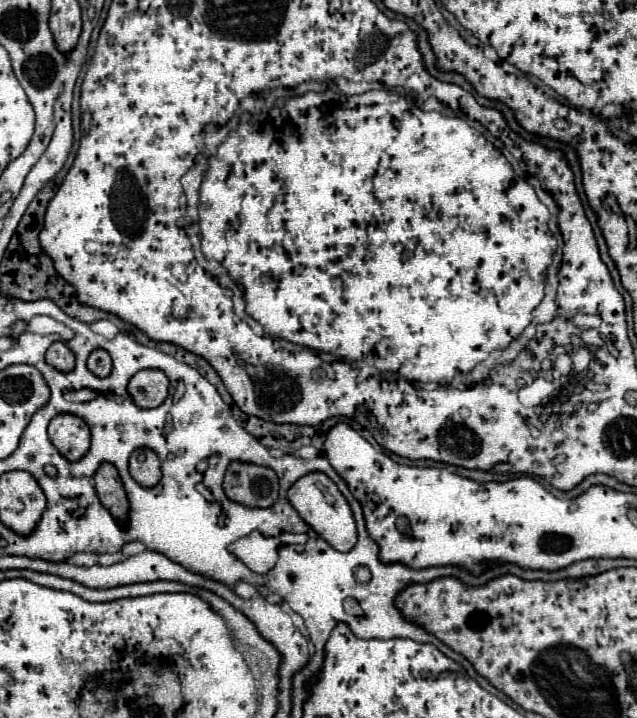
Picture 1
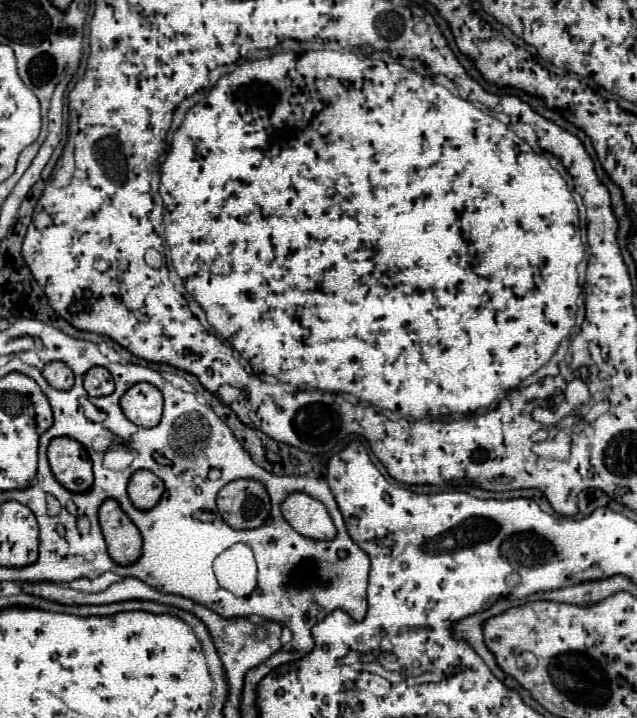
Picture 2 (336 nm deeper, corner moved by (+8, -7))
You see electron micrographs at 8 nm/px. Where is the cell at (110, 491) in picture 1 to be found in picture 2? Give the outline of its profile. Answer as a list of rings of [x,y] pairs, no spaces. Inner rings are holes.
[[[107,499],[99,509],[99,523],[109,549],[109,557],[117,565],[131,565],[141,557],[141,535],[117,501]]]

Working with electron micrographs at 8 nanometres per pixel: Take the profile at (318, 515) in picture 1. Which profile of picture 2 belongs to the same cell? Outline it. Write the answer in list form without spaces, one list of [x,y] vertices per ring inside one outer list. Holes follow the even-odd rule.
[[[305,493],[289,495],[281,503],[281,513],[287,519],[287,523],[305,537],[325,541],[333,539],[337,533],[327,507]]]

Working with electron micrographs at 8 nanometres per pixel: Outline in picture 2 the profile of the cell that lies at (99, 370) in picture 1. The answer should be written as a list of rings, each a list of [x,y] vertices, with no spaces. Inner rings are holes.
[[[93,367],[85,375],[85,391],[91,397],[105,397],[111,395],[115,389],[113,377],[105,367]]]

